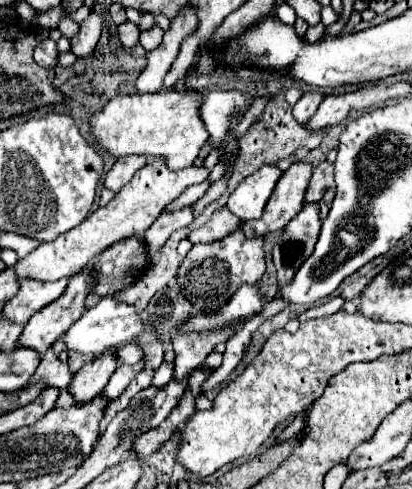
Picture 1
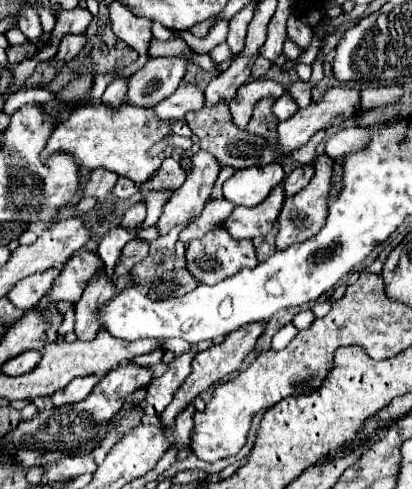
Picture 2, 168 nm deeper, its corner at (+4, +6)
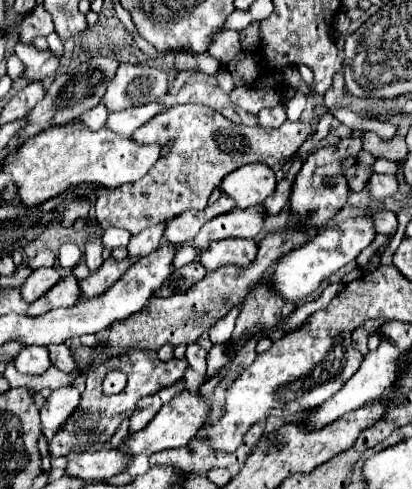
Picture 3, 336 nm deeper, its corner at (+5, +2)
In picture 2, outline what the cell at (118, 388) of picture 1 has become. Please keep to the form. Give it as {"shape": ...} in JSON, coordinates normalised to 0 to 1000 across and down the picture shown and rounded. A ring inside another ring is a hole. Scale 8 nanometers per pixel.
{"shape":[[[371,716],[371,720],[362,720],[362,724],[347,724],[347,728],[337,728],[337,732],[323,732],[318,740],[323,744],[333,744],[333,748],[367,748],[367,744],[381,744],[381,740],[391,740],[391,728],[396,728],[396,716]]]}

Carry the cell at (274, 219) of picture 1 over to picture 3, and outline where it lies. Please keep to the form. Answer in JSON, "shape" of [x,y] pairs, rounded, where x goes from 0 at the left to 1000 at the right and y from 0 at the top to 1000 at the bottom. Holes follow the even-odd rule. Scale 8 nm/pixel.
{"shape":[[[568,425],[539,442],[515,446],[500,454],[485,474],[476,479],[466,503],[476,515],[505,507],[510,491],[544,491],[544,487],[621,487],[641,458],[641,425]]]}

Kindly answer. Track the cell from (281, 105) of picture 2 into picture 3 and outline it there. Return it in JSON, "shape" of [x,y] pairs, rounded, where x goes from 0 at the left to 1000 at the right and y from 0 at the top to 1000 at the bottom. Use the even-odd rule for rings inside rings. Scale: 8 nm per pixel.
{"shape":[[[670,217],[670,221],[641,221],[621,233],[626,241],[626,258],[641,262],[675,262],[694,249],[694,225],[689,217]]]}

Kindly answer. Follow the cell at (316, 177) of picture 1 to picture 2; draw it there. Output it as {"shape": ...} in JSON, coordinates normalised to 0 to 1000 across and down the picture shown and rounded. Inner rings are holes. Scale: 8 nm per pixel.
{"shape":[[[740,335],[731,344],[716,344],[692,368],[692,397],[711,401],[721,397],[721,389],[735,389],[750,376],[750,364],[760,364],[760,335]]]}

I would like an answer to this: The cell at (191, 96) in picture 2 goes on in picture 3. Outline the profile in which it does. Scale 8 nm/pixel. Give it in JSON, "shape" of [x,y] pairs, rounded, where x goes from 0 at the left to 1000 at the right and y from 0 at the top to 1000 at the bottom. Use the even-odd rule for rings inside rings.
{"shape":[[[369,209],[359,217],[340,217],[340,221],[311,221],[311,225],[296,225],[296,229],[272,229],[262,233],[262,245],[257,245],[257,262],[267,262],[272,270],[282,274],[296,274],[296,278],[316,278],[330,262],[350,258],[364,241],[374,241],[374,233],[403,225],[403,217],[383,213],[383,209]]]}

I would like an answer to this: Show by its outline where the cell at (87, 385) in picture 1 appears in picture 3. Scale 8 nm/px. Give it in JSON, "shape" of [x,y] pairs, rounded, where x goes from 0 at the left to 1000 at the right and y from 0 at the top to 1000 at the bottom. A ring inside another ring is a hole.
{"shape":[[[165,789],[165,793],[141,793],[131,798],[117,818],[107,822],[97,838],[97,859],[102,859],[102,879],[112,900],[121,900],[136,883],[146,883],[160,867],[160,859],[175,851],[175,843],[194,826],[194,793],[189,789]]]}

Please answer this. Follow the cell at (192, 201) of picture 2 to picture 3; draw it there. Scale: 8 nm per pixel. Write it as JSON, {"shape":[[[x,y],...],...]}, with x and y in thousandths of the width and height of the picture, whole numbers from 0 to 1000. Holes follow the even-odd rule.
{"shape":[[[383,458],[383,462],[369,462],[359,470],[345,470],[335,483],[325,483],[316,491],[316,499],[311,499],[311,524],[316,528],[359,524],[369,511],[379,511],[388,503],[393,474],[398,474],[398,458]]]}

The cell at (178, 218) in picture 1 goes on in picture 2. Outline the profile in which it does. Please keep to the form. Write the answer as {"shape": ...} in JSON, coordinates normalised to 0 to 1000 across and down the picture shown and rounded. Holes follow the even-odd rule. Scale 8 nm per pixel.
{"shape":[[[318,491],[303,507],[299,507],[299,519],[279,544],[279,564],[274,564],[274,577],[299,564],[299,560],[313,560],[318,548],[342,536],[352,524],[362,519],[362,499],[352,491]]]}

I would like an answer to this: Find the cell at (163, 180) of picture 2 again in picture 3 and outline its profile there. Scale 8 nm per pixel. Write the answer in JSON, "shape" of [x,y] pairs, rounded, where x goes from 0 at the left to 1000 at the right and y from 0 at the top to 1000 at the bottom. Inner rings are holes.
{"shape":[[[417,217],[398,225],[398,233],[379,233],[369,249],[354,249],[320,274],[320,286],[340,294],[383,294],[388,303],[413,299],[408,315],[388,319],[359,348],[359,356],[320,376],[301,376],[282,389],[228,380],[233,454],[248,470],[277,462],[301,466],[320,483],[330,483],[350,466],[408,454],[456,425],[490,429],[500,425],[515,389],[539,376],[539,364],[549,356],[607,331],[636,331],[675,352],[684,344],[684,331],[714,323],[718,307],[752,270],[757,258],[743,249],[689,249],[680,262],[660,266],[592,262],[587,254],[563,254],[534,229],[505,217]]]}

